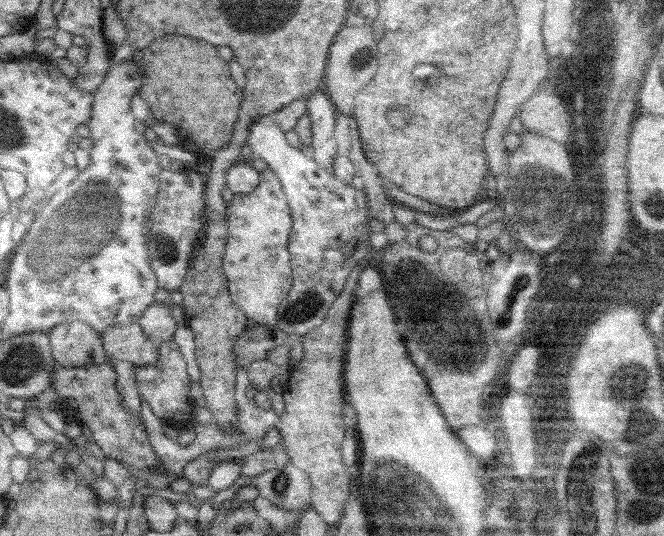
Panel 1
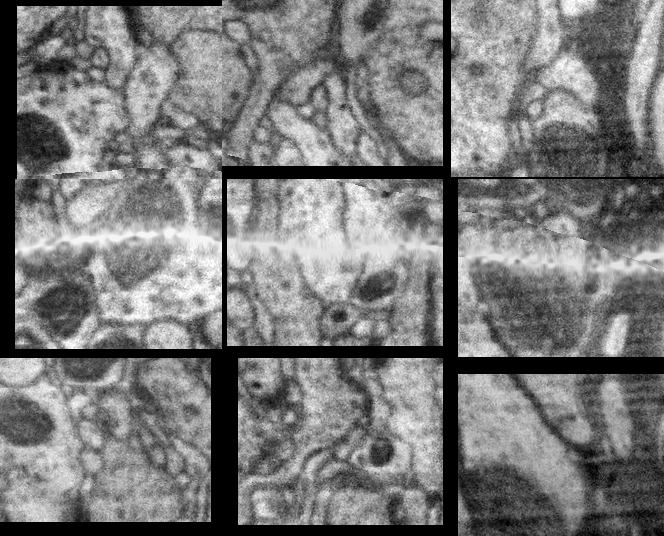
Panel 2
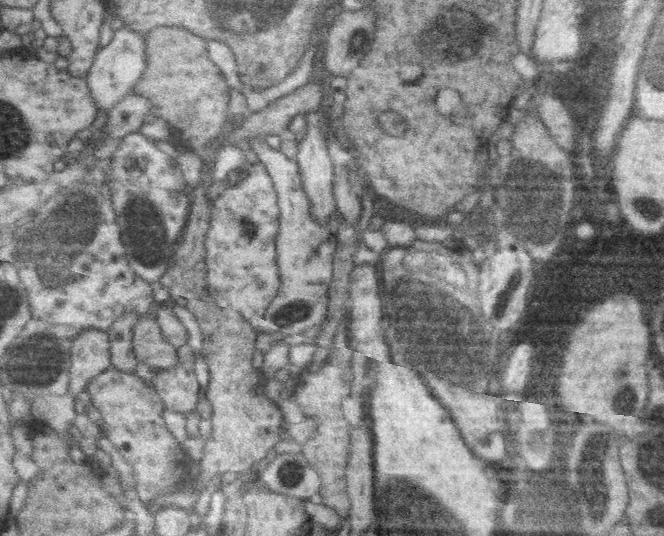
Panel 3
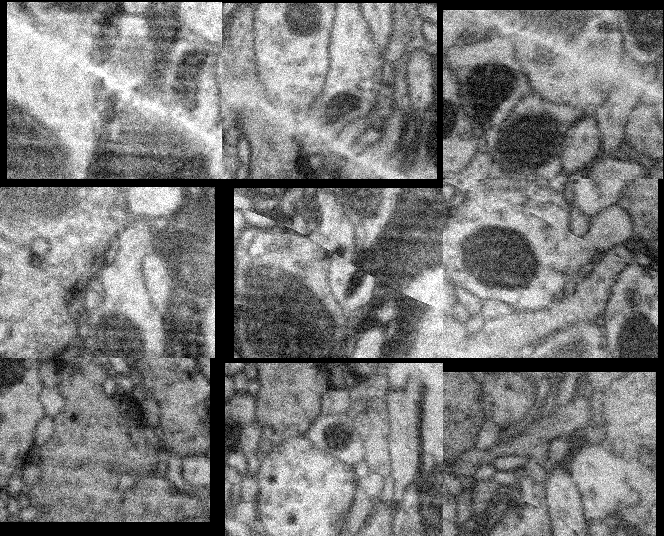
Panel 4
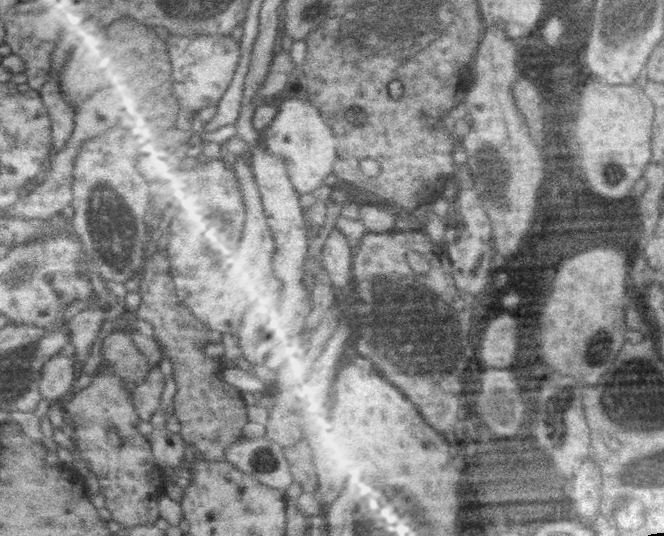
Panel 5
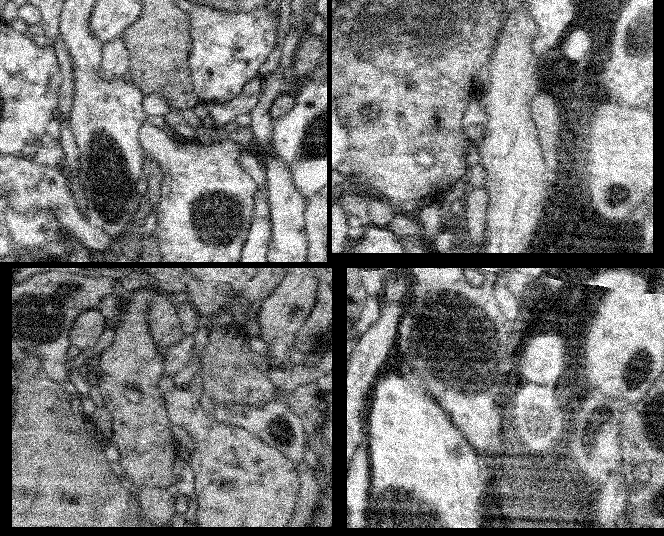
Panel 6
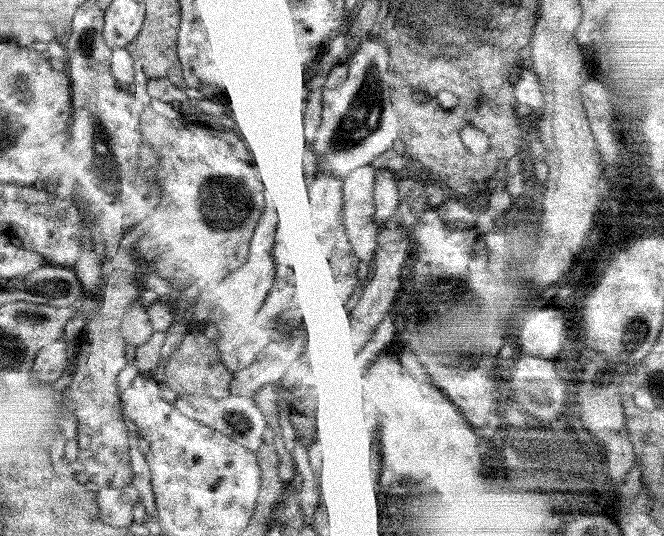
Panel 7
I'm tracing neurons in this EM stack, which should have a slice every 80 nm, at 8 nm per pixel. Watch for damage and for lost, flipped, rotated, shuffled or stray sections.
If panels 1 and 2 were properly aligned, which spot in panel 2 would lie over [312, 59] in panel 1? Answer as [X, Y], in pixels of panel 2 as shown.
[320, 27]

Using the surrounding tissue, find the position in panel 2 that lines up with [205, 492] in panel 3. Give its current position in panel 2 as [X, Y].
[297, 471]

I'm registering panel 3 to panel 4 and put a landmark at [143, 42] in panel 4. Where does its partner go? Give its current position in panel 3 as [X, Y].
[547, 426]

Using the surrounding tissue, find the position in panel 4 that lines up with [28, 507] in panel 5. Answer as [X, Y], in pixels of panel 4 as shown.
[84, 426]

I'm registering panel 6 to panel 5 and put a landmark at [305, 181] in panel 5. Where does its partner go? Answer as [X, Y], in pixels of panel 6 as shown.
[315, 176]

